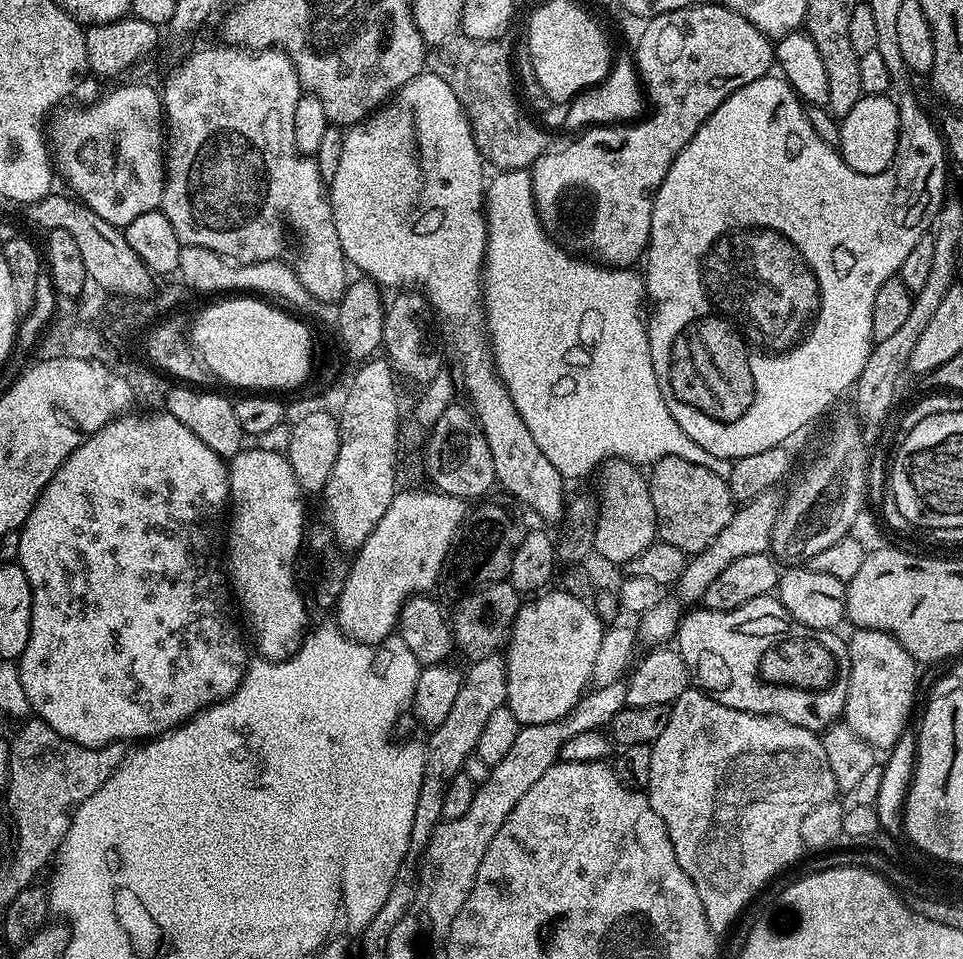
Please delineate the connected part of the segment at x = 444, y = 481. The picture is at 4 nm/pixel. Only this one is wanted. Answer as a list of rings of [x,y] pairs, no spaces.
[[[463,403],[446,406],[442,418],[434,422],[424,444],[424,472],[441,492],[471,502],[475,496],[484,496],[496,484],[494,458],[490,458],[490,446],[480,428],[480,421]]]

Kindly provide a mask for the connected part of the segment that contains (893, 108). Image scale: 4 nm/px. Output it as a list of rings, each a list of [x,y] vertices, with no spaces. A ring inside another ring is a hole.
[[[861,95],[858,102],[854,102],[854,110],[850,110],[850,114],[846,114],[839,121],[840,126],[840,142],[838,151],[844,158],[844,163],[851,171],[862,174],[863,176],[873,176],[882,170],[886,170],[892,164],[892,160],[896,157],[896,147],[900,144],[900,125],[902,117],[897,101],[892,100],[891,95],[870,96]]]

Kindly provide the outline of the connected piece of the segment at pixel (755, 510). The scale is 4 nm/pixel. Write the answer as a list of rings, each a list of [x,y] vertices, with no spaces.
[[[769,490],[741,505],[732,515],[730,522],[722,528],[722,533],[711,540],[707,548],[695,553],[686,563],[680,579],[676,583],[679,596],[689,604],[701,601],[707,587],[718,574],[726,570],[730,563],[746,554],[768,552],[771,547],[773,524],[782,503],[781,495]]]

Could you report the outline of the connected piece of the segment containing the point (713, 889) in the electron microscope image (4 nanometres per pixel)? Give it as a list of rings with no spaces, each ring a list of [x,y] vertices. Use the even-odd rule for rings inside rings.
[[[690,686],[682,695],[673,700],[671,705],[670,723],[666,730],[658,734],[656,741],[650,745],[652,757],[650,758],[650,782],[646,789],[646,795],[650,806],[662,818],[666,830],[670,834],[670,842],[674,846],[674,854],[678,858],[678,866],[690,874],[694,886],[698,890],[698,898],[702,902],[702,910],[706,914],[706,922],[710,922],[713,932],[723,934],[732,924],[732,919],[775,878],[779,872],[784,872],[796,859],[800,852],[805,851],[802,842],[802,818],[814,806],[821,802],[833,799],[837,795],[838,789],[834,770],[830,770],[828,755],[824,749],[823,739],[817,733],[806,730],[802,726],[794,726],[790,722],[780,720],[777,716],[759,716],[753,712],[743,712],[734,710],[730,706],[722,706],[713,696],[701,690],[699,687]]]

